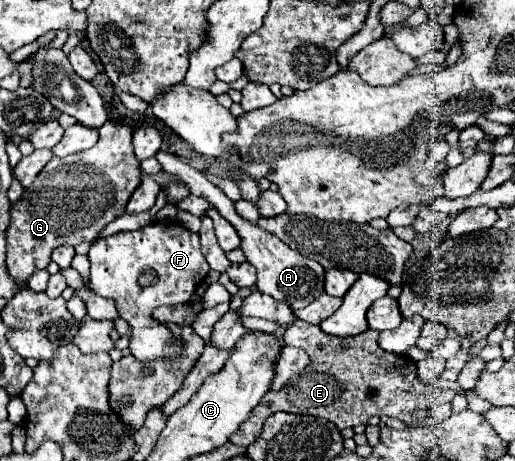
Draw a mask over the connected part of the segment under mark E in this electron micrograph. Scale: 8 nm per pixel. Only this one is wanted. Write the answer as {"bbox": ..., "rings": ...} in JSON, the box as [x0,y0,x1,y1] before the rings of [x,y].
{"bbox":[232,321,458,445],"rings":[[[296,321],[283,335],[285,346],[298,347],[308,353],[310,365],[302,375],[290,377],[278,391],[268,391],[264,401],[252,409],[252,417],[232,435],[232,443],[250,445],[262,431],[264,419],[278,411],[296,415],[314,415],[336,423],[338,429],[366,425],[370,417],[394,417],[406,425],[416,425],[410,419],[414,409],[430,409],[434,405],[452,403],[458,391],[438,391],[416,377],[416,363],[404,355],[386,353],[378,347],[378,331],[368,329],[358,337],[332,337],[306,321]]]}

